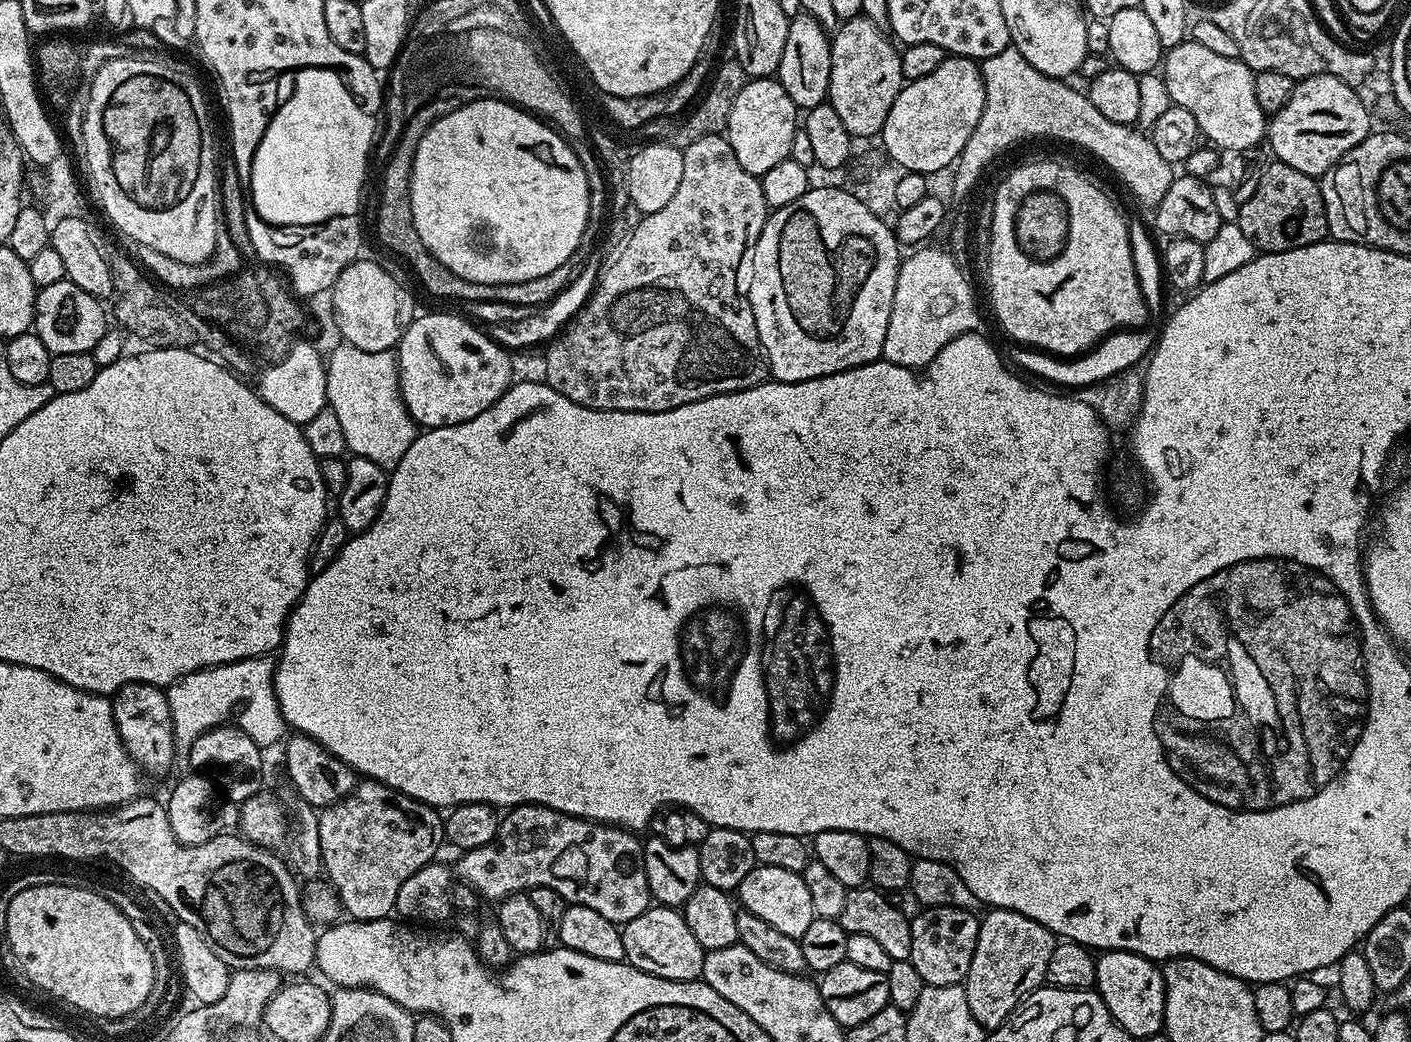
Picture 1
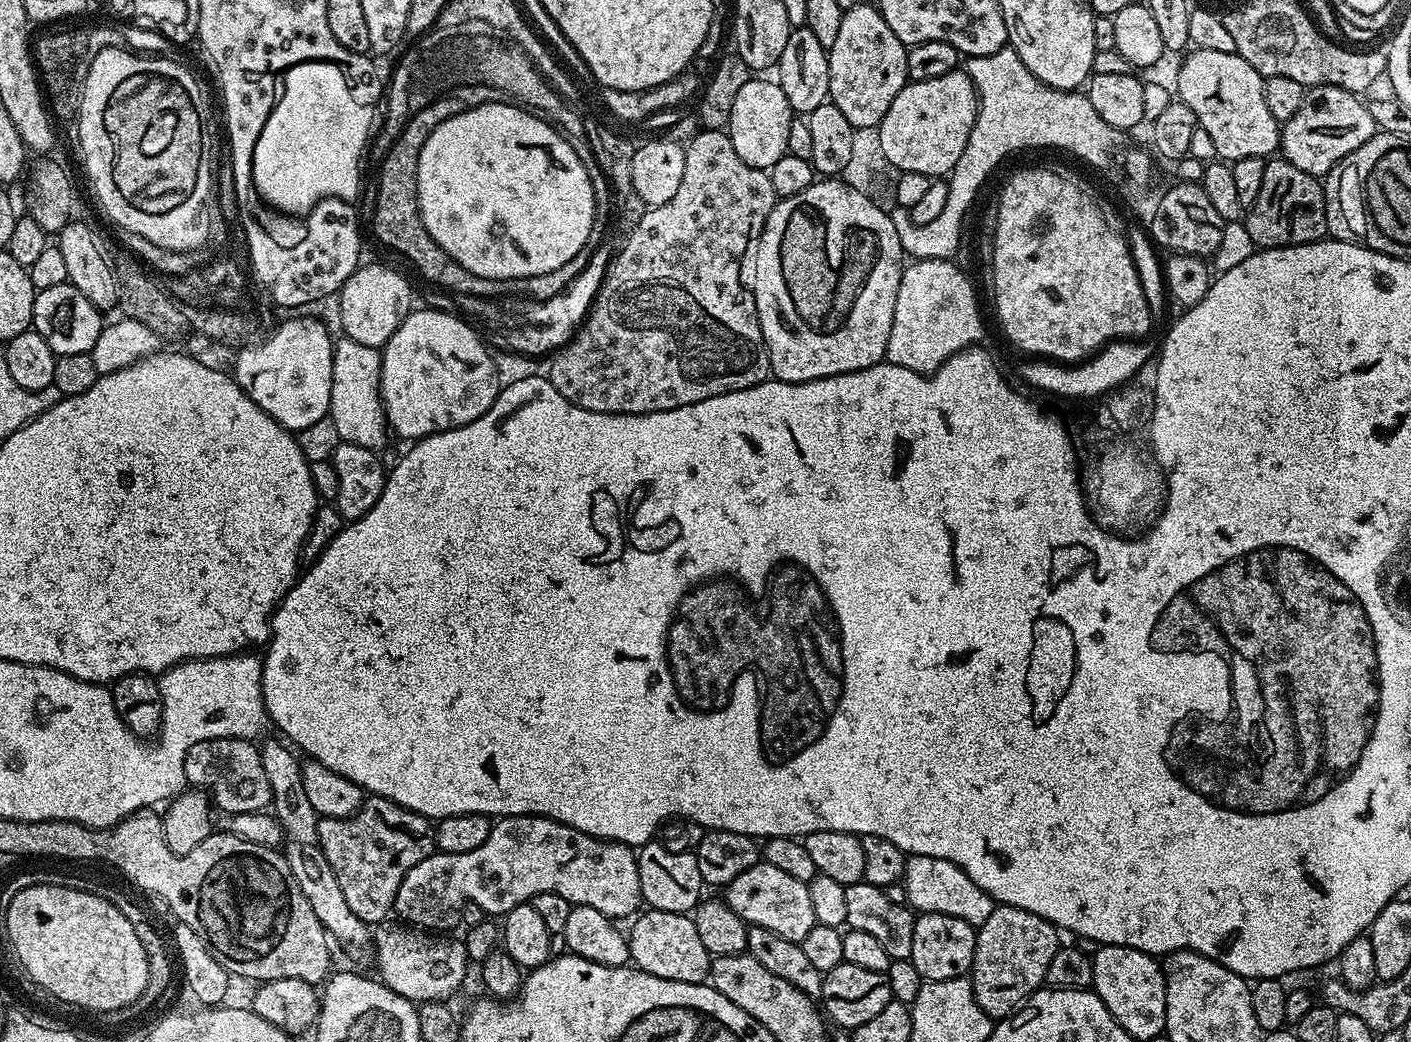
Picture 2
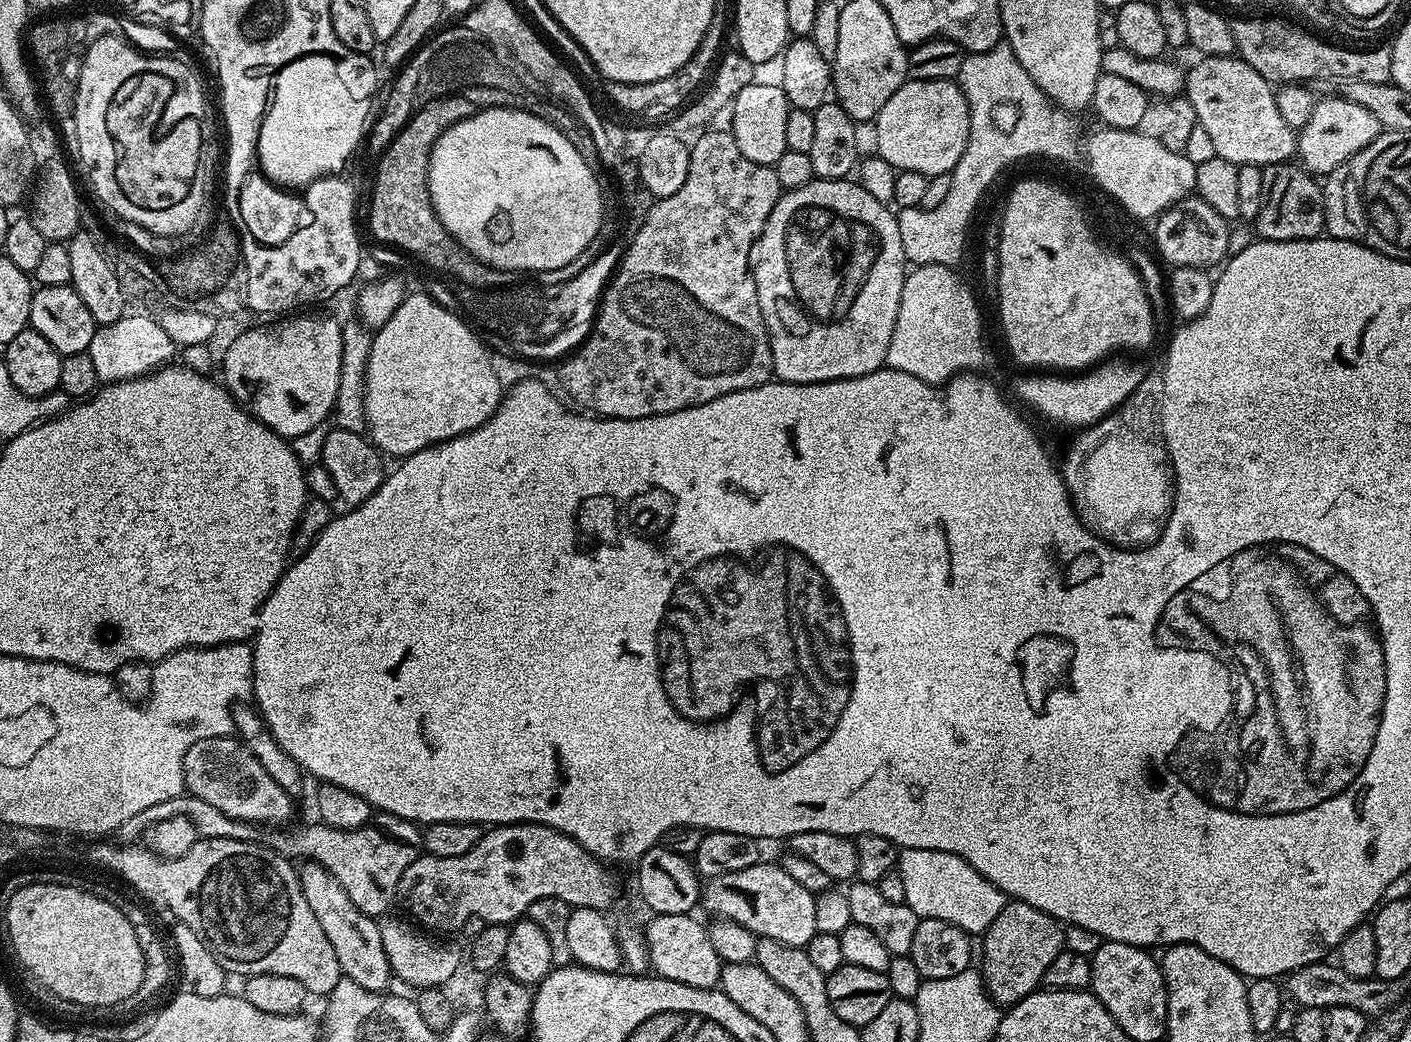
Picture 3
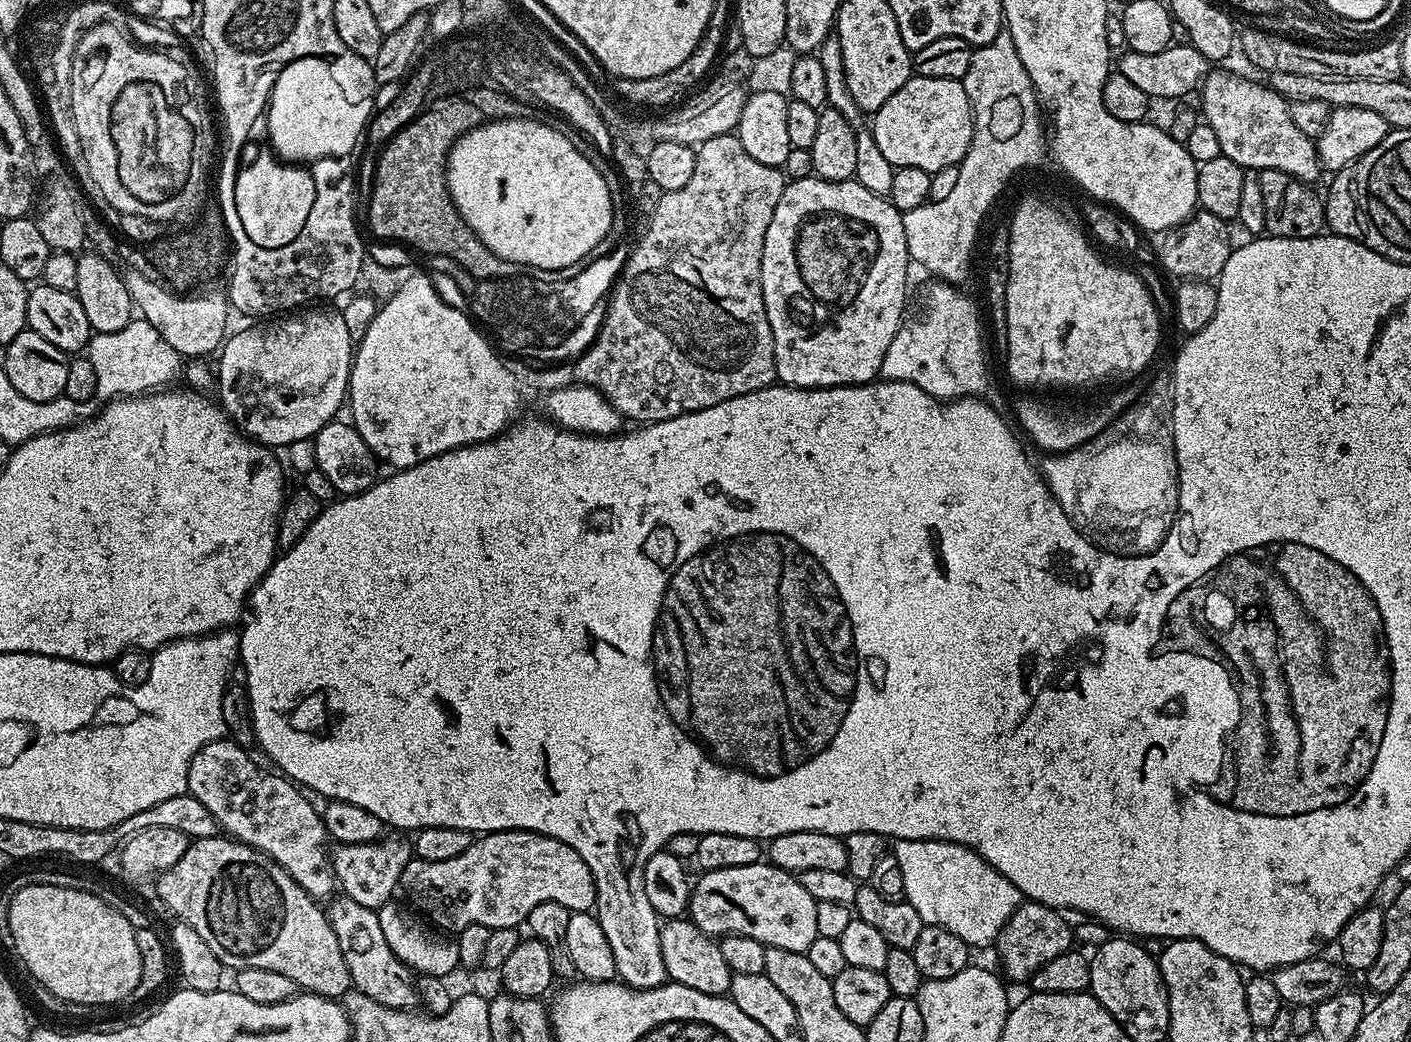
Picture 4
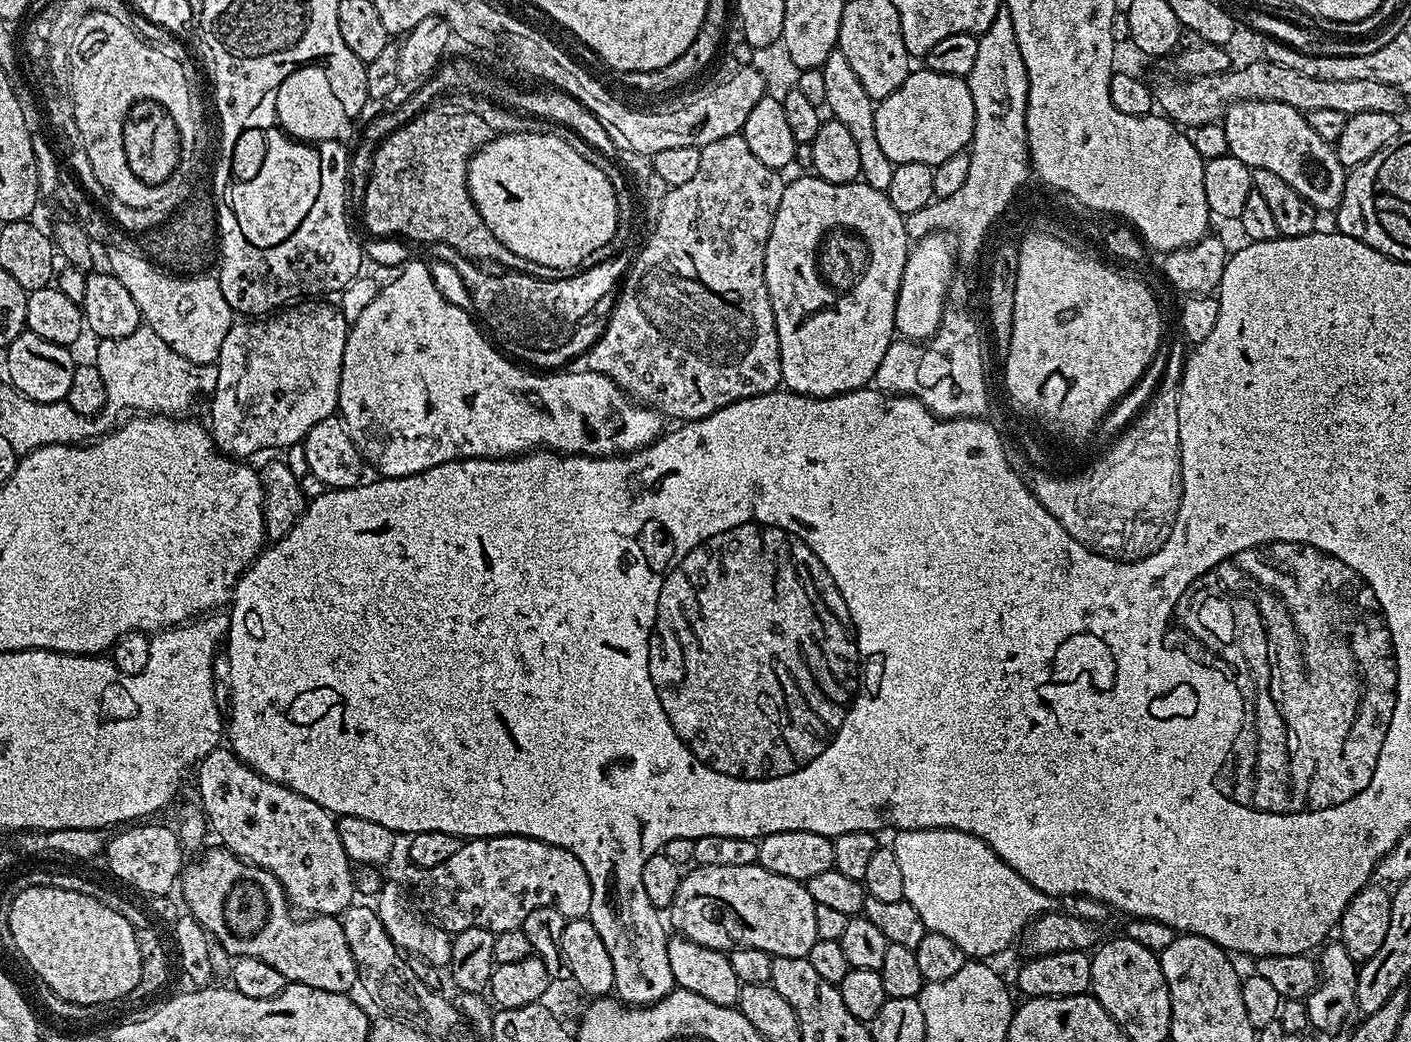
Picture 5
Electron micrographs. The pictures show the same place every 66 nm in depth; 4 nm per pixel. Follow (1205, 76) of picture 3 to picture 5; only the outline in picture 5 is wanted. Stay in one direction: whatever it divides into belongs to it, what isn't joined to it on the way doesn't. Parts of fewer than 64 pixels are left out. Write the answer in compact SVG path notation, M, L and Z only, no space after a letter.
M1240 100L1232 105L1223 117L1224 140L1228 143L1227 151L1234 158L1246 162L1248 168L1261 168L1278 174L1278 178L1285 180L1306 202L1316 207L1317 213L1335 213L1340 207L1340 199L1344 196L1347 169L1338 158L1335 147L1310 126L1307 115L1298 111L1294 106L1286 106L1282 102L1266 102L1265 100Z

